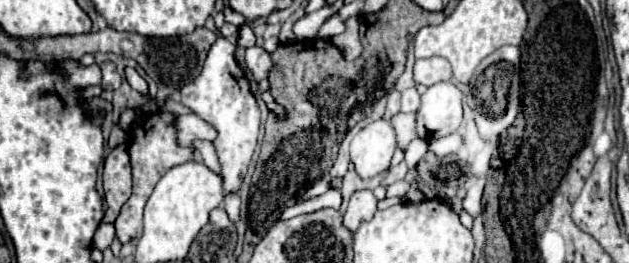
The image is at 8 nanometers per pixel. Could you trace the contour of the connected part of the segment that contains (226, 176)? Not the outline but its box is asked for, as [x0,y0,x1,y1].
[181,36,259,194]

